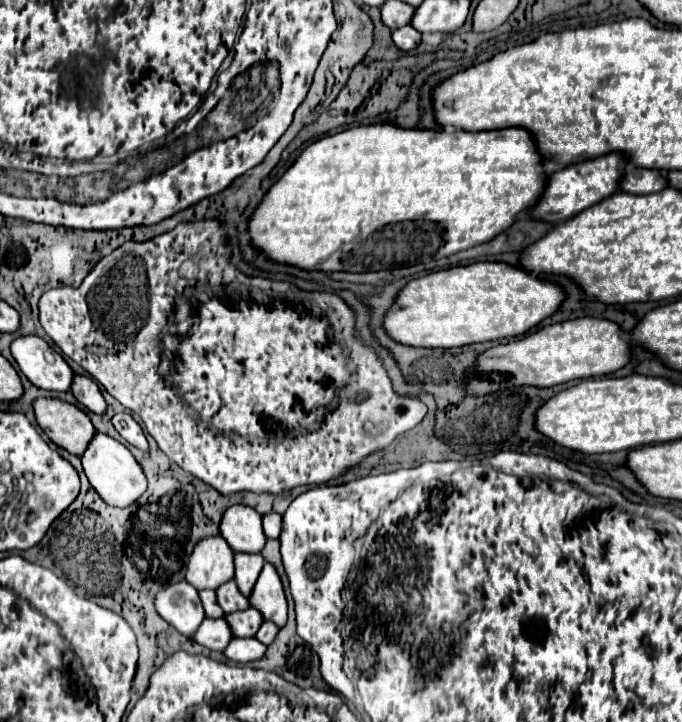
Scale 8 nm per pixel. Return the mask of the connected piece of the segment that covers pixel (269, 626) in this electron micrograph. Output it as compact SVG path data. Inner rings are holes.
M265 620L263 624L261 624L261 628L259 628L259 632L257 632L257 638L263 642L263 644L271 644L273 640L275 640L275 636L277 636L277 632L279 632L279 628L277 628L277 624L273 624L271 620Z

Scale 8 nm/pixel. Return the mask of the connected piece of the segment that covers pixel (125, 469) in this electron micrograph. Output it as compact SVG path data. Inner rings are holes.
M95 434L89 448L81 456L83 470L91 482L91 486L97 490L97 494L109 504L117 508L129 508L133 506L147 490L147 478L139 462L131 456L131 452L117 440L113 440L107 434Z

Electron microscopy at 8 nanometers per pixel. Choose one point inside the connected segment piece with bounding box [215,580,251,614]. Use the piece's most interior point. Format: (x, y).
(229, 597)

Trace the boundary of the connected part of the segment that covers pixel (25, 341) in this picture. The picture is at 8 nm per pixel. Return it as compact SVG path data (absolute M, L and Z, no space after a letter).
M19 336L11 344L11 354L31 384L51 392L71 392L75 372L43 338Z

